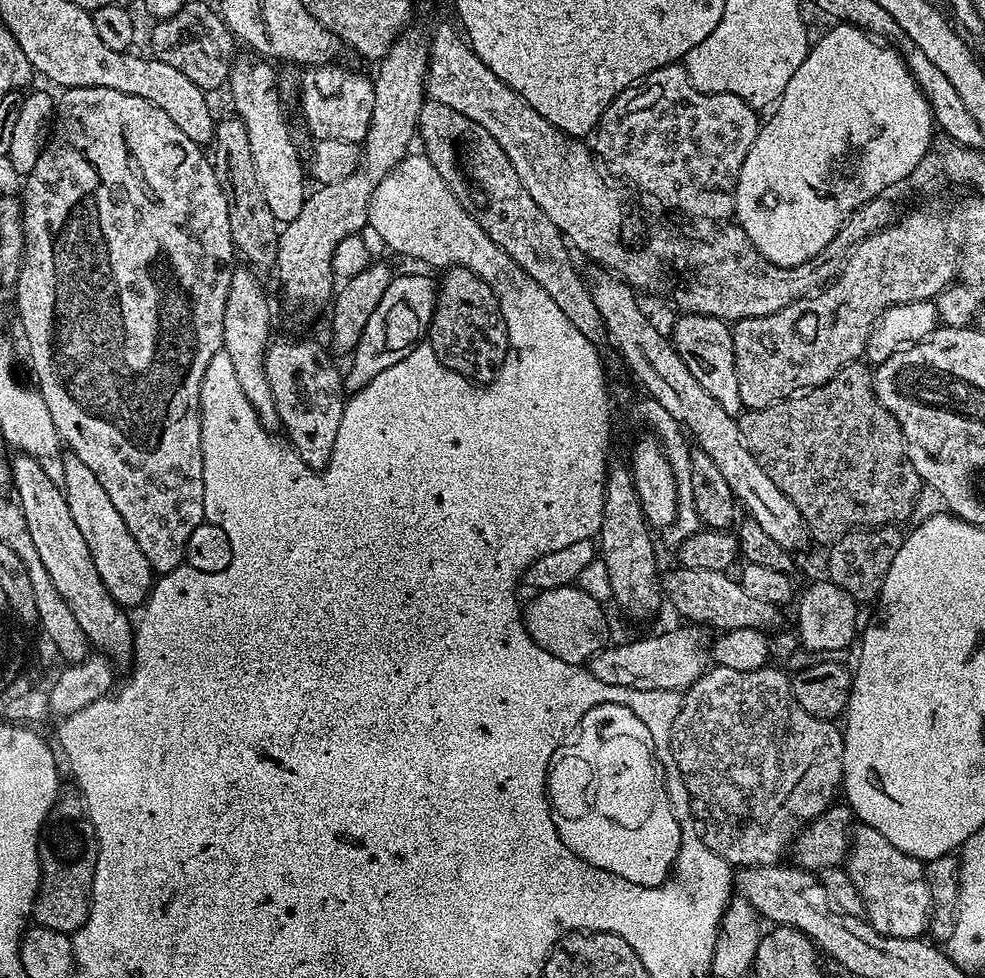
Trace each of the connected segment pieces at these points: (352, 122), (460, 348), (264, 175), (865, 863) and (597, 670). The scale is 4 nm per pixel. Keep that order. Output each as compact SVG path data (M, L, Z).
M334 62L315 65L305 71L300 84L302 112L316 140L348 141L357 145L368 133L373 113L372 80L338 65Z
M449 267L443 275L435 289L436 303L427 343L440 361L459 376L481 386L490 384L500 373L508 353L508 327L496 290L484 281L483 275L463 267Z
M237 59L232 66L232 72L228 75L227 91L232 91L232 104L235 115L246 126L246 134L250 134L250 154L254 154L254 170L258 170L258 182L262 186L262 195L266 198L266 206L270 206L270 214L281 224L286 225L302 210L306 199L304 192L304 176L306 180L306 168L300 165L300 156L296 153L296 144L284 125L284 112L280 109L280 92L276 89L276 72L268 62L255 64L252 60Z
M857 823L850 832L850 847L846 861L850 882L862 894L864 916L874 931L890 938L923 937L930 924L932 899L925 861L902 854L898 846L886 842L878 830Z
M700 626L684 627L688 628L672 628L669 632L658 633L657 636L632 640L629 644L609 643L601 652L592 656L586 667L594 674L594 678L598 678L598 682L606 682L610 686L683 693L710 667L709 633Z

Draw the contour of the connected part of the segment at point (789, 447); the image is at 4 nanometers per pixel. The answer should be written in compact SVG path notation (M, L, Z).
M867 363L848 364L822 386L809 388L803 394L765 408L744 410L738 416L740 437L746 450L750 450L754 462L766 470L770 482L798 506L809 537L824 546L831 546L856 529L900 526L903 520L913 519L922 481L908 456L907 444L894 414L878 402L878 394L872 388L873 375Z

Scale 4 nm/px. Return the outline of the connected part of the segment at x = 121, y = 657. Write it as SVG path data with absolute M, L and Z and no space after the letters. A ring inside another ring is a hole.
M16 454L10 460L10 484L16 487L14 499L26 518L30 538L58 594L62 594L66 606L70 606L78 626L82 626L82 634L86 634L89 645L97 653L107 656L113 665L127 665L132 660L133 621L128 621L129 613L116 604L106 586L102 586L102 578L98 578L98 570L94 570L90 558L90 546L86 546L86 538L82 538L70 515L70 506L66 506L63 487L57 481L55 484L44 468L47 467L34 456Z

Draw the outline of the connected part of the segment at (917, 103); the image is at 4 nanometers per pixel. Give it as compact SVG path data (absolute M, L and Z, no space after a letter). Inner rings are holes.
M836 22L831 26L833 28L817 44L815 41L814 50L809 51L808 59L802 62L804 68L800 68L800 72L794 72L794 78L786 82L786 90L775 105L780 111L780 116L773 112L771 114L776 120L768 116L772 124L768 122L768 128L764 128L764 136L754 138L754 146L750 146L750 154L746 154L746 162L742 162L740 177L736 180L735 223L739 224L742 230L746 230L746 238L750 238L750 242L762 254L762 258L774 262L774 266L779 268L793 268L802 262L813 260L818 253L826 250L826 246L836 237L848 217L861 208L860 200L868 200L869 194L887 193L895 184L903 185L909 174L917 171L915 161L918 159L919 152L924 152L927 136L934 131L930 106L922 90L914 82L899 52L876 38L874 38L874 46L872 41L864 44L862 40L864 29L856 27L855 24ZM872 104L880 111L880 124L872 124Z

